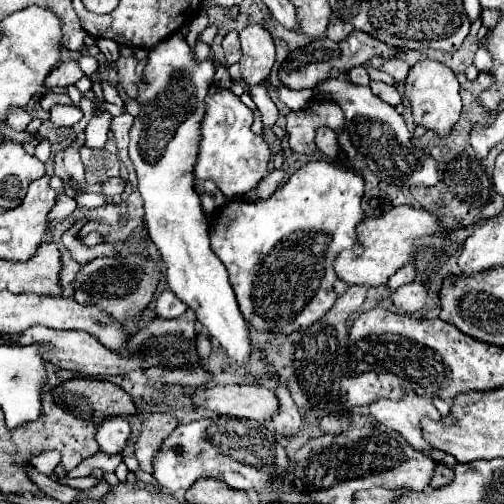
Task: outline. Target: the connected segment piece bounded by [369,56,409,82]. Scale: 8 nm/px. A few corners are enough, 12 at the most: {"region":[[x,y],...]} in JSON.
{"region":[[375,56],[369,64],[403,82],[409,64],[401,58]]}

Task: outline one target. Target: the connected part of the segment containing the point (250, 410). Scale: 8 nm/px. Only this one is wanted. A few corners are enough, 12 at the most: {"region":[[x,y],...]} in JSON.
{"region":[[265,386],[199,388],[215,414],[269,422],[277,394]]}

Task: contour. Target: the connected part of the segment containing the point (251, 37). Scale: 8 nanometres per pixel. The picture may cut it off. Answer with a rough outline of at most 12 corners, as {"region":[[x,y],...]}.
{"region":[[261,24],[239,32],[241,74],[263,82],[275,64],[275,44]]}

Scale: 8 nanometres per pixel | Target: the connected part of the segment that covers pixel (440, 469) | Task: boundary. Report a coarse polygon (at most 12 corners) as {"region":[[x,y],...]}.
{"region":[[437,464],[431,488],[443,488],[453,478],[449,466]]}

